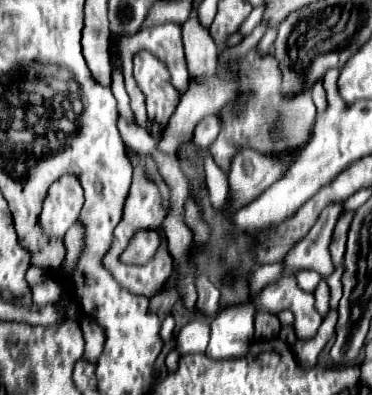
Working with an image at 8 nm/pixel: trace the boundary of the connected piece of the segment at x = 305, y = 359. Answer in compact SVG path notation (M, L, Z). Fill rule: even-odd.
M329 310L329 313L323 318L323 323L317 331L317 335L309 341L295 341L293 345L293 351L295 351L295 357L299 361L301 367L309 369L317 363L317 355L321 353L321 349L324 348L326 343L331 339L331 335L335 332L337 324L338 313L337 310Z

